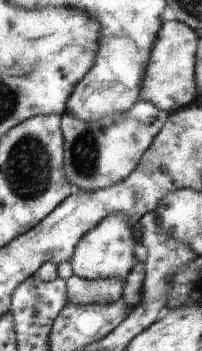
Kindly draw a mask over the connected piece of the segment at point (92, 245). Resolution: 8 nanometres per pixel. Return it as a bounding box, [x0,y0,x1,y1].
[70,213,138,280]

